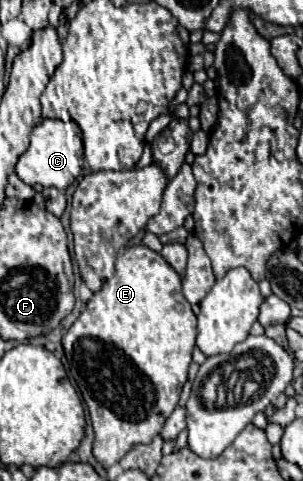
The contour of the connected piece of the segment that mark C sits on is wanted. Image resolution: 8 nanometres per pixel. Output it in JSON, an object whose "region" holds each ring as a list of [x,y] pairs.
{"region":[[[42,120],[30,136],[30,148],[20,156],[16,164],[16,174],[22,182],[34,186],[40,184],[44,188],[66,190],[82,172],[84,148],[82,148],[82,132],[74,121]]]}

